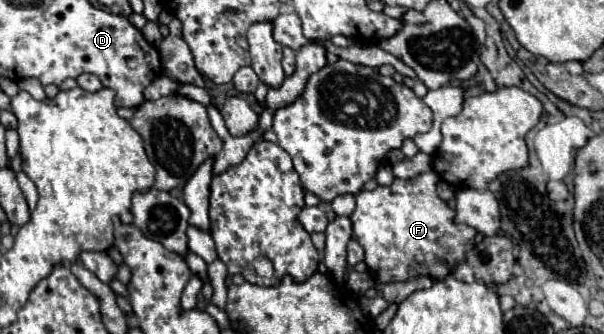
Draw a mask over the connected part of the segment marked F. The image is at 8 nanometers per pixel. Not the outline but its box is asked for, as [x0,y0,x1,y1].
[350,172,476,282]

